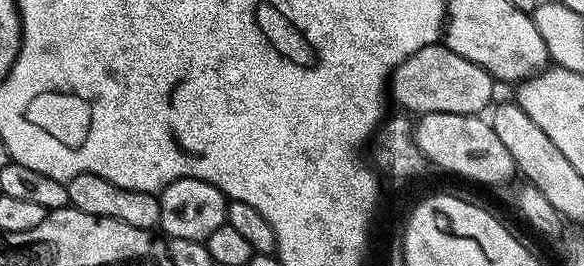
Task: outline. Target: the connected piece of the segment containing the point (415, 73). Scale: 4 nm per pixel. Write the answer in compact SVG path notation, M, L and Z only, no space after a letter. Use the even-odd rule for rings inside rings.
M437 44L418 48L414 56L402 60L390 79L390 98L401 106L401 111L412 116L430 112L479 115L487 111L493 101L492 86L494 87L493 78L482 68L478 68L478 64L458 56L458 52L454 52L449 46Z

